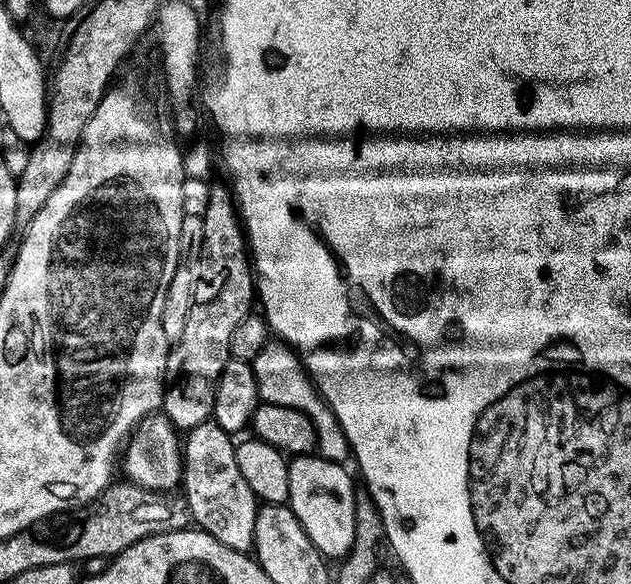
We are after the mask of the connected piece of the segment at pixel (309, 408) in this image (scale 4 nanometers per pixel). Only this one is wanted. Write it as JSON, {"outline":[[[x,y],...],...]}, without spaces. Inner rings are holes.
{"outline":[[[268,343],[253,362],[256,381],[259,384],[259,396],[266,404],[277,407],[289,407],[293,411],[301,411],[309,418],[315,428],[318,456],[324,457],[341,466],[352,460],[351,444],[341,431],[333,411],[327,408],[326,401],[319,395],[314,381],[307,376],[303,362],[299,360],[294,349],[282,343]]]}

